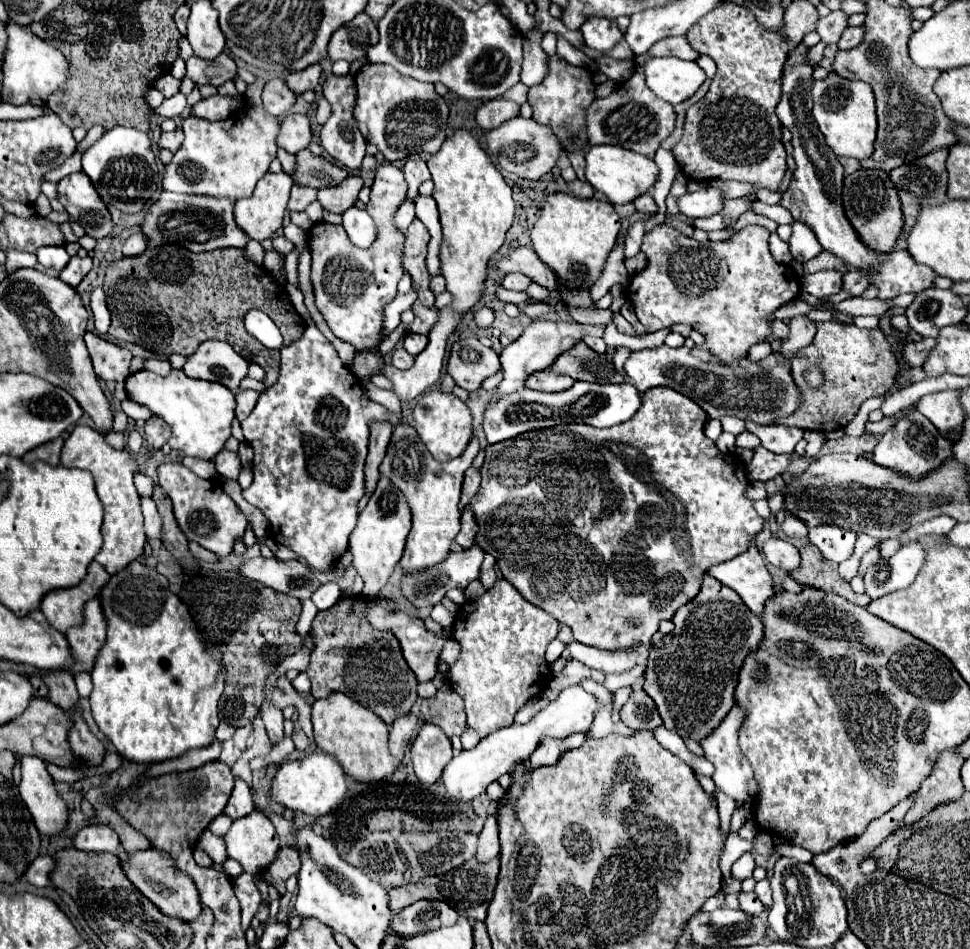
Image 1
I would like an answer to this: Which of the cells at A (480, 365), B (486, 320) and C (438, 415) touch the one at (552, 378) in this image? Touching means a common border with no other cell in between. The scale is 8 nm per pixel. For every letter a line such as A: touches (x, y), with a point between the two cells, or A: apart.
A: apart
B: apart
C: apart

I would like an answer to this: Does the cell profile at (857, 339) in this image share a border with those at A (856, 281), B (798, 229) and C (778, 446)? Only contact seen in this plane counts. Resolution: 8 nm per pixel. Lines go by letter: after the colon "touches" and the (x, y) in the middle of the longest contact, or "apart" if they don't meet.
A: apart
B: apart
C: touches (789, 425)

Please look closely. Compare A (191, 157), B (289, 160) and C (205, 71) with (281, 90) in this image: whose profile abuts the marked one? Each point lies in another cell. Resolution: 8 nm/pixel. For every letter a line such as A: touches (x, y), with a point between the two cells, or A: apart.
A: touches (262, 103)
B: apart
C: apart

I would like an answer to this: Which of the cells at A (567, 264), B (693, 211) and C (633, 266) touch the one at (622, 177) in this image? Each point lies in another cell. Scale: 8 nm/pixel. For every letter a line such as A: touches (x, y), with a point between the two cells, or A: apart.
A: touches (607, 200)
B: apart
C: apart

